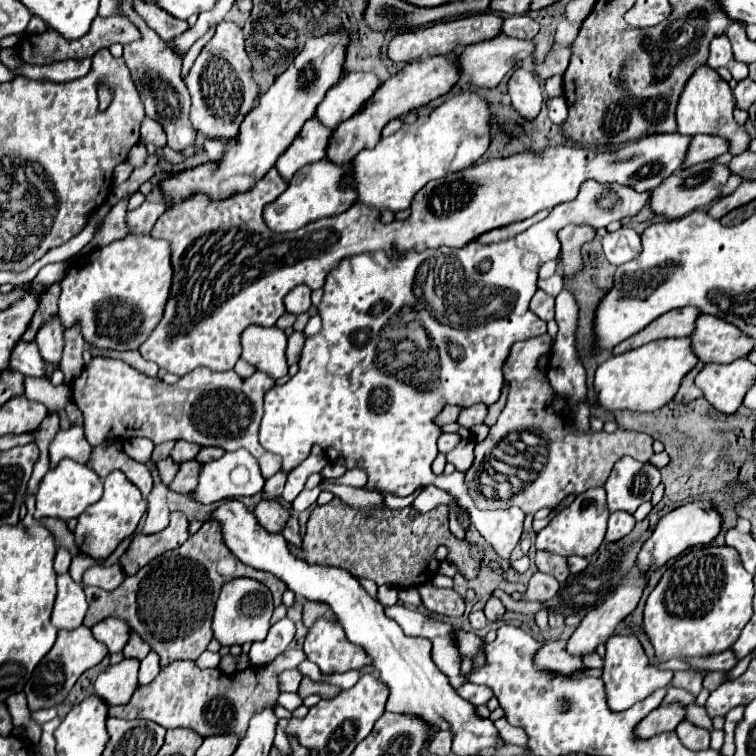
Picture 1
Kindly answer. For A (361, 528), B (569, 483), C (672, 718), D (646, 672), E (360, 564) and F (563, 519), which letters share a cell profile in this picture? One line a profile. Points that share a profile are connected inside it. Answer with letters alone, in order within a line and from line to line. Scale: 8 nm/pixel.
A E
B
C
D
F

